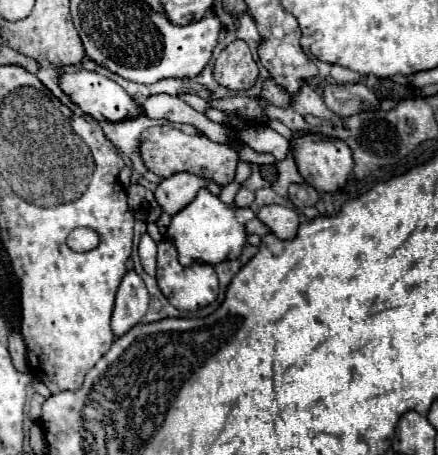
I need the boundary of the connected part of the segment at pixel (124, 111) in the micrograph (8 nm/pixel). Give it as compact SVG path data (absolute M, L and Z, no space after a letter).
M63 72L61 74L61 88L63 92L85 112L91 114L95 120L109 120L109 122L121 122L123 118L139 118L139 114L143 114L143 108L137 104L135 98L131 98L117 82L105 78L99 72Z

